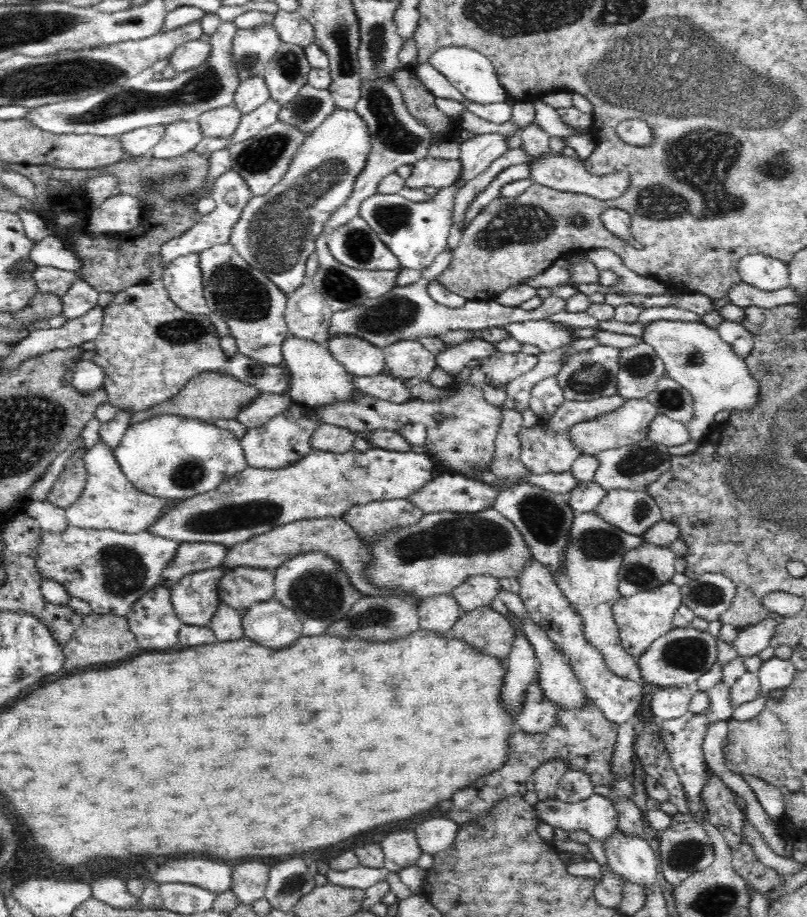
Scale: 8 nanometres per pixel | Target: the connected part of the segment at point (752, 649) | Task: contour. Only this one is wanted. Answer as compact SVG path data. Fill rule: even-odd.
M764 618L758 624L752 624L741 629L734 642L737 654L746 657L756 656L771 646L770 641L774 636L777 622L773 618Z

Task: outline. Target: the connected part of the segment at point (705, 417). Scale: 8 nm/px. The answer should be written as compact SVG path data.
M658 320L650 323L643 336L664 361L668 376L678 381L694 398L695 417L685 424L691 439L682 446L668 448L672 457L698 450L716 425L719 412L749 411L760 404L759 382L750 374L746 359L720 337L717 329L704 322Z

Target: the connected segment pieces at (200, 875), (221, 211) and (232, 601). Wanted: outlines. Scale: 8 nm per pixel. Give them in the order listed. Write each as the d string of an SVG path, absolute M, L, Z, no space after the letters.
M202 858L176 860L170 866L160 868L151 881L161 883L192 884L212 893L230 891L234 881L235 864L218 864Z
M230 169L215 179L209 196L216 202L215 209L206 215L202 215L200 220L192 228L184 232L184 234L166 241L160 252L162 254L163 265L176 258L202 252L212 245L228 243L231 239L234 225L240 220L244 207L253 197L253 194L249 184L241 177L241 174L234 169Z
M234 567L228 571L216 587L220 602L242 612L253 604L266 602L275 598L275 573L269 569L254 567Z

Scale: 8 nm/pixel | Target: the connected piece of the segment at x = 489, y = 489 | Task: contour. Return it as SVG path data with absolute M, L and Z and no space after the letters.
M444 470L442 474L434 477L421 491L414 493L409 499L418 505L425 514L433 512L471 512L477 513L486 510L486 508L494 507L497 496L504 490L522 483L529 482L531 473L518 478L518 480L508 480L507 478L497 478L496 484L490 484L476 478L468 478L468 476L453 472L452 470Z

